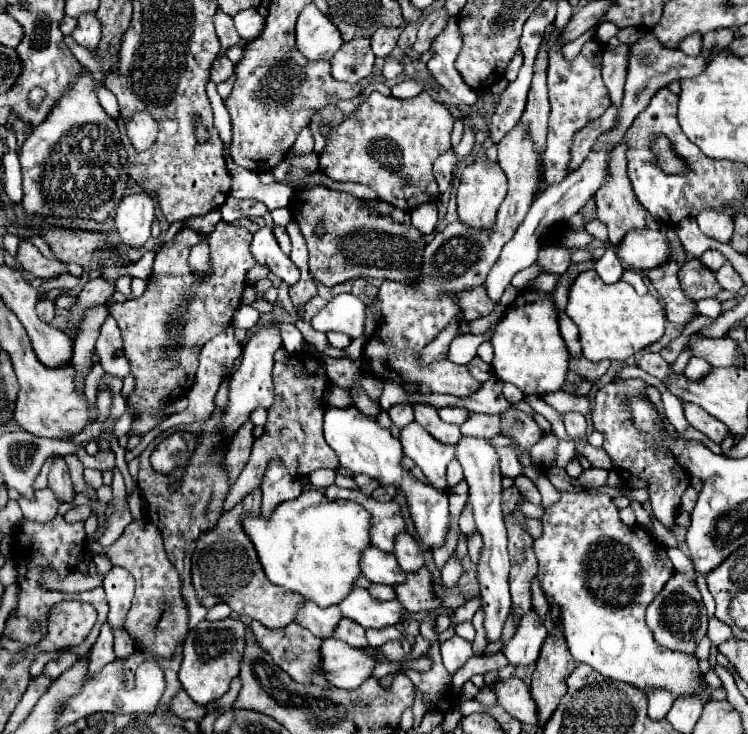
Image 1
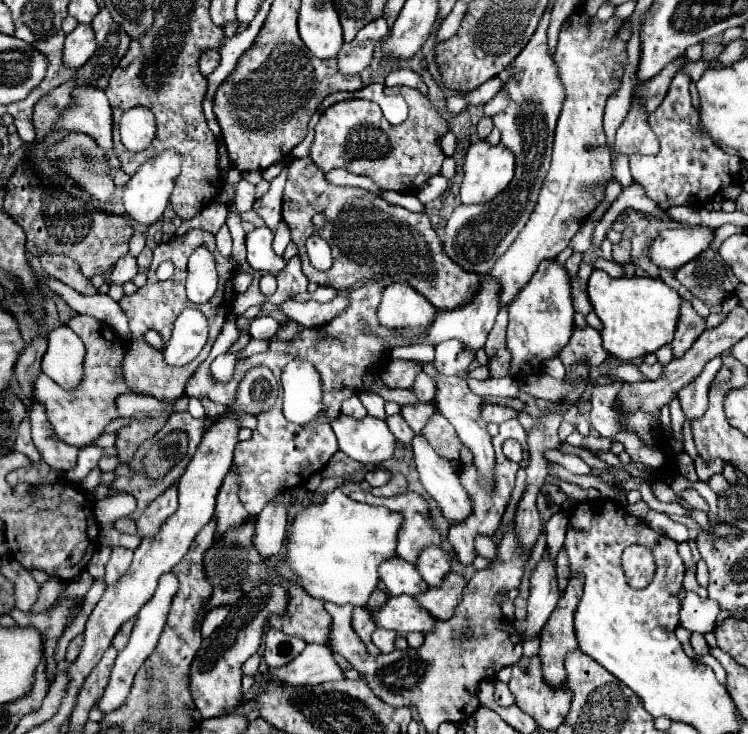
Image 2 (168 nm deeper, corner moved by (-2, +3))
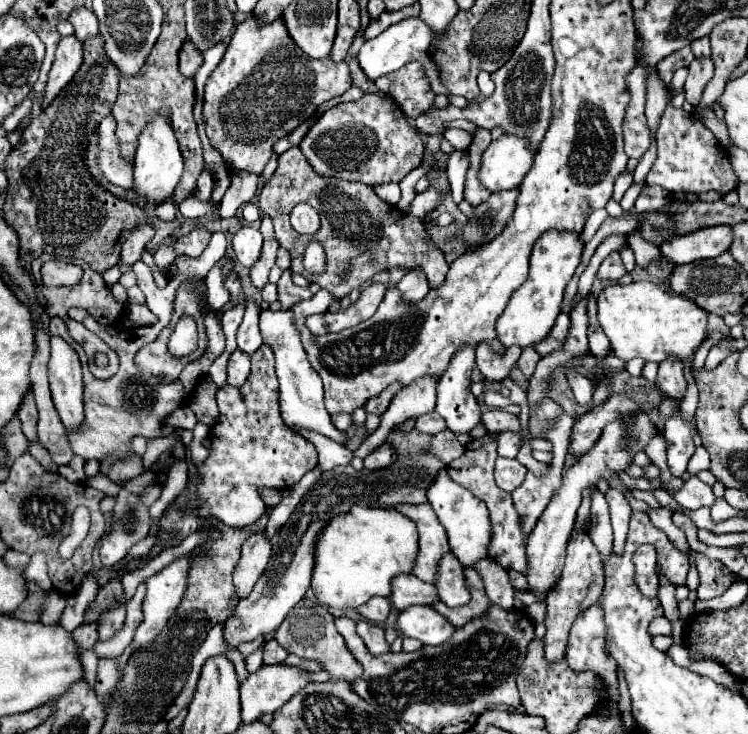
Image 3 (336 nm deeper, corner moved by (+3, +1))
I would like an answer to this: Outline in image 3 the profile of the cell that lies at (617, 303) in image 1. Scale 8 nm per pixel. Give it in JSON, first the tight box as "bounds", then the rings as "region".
{"bounds":[598,281,708,363],"region":[[[650,281],[608,285],[598,295],[598,321],[612,343],[612,355],[622,361],[640,357],[662,363],[668,357],[686,361],[708,337],[708,313],[684,295],[670,295]]]}

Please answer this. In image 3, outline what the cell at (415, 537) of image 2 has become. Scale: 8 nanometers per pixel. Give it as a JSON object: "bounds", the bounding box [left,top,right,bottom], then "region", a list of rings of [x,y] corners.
{"bounds":[398,505,450,583],"region":[[[398,505],[400,513],[408,515],[418,525],[420,535],[420,551],[414,567],[414,575],[426,583],[434,583],[438,579],[438,561],[442,553],[450,551],[446,541],[446,531],[438,521],[434,509],[426,505]]]}

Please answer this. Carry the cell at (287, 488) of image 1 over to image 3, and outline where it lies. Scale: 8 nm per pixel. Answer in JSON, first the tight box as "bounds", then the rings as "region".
{"bounds":[234,533,272,599],"region":[[[254,533],[244,541],[238,569],[234,569],[234,587],[238,589],[238,599],[248,597],[252,593],[258,577],[266,569],[270,553],[272,545],[266,541],[264,533]]]}

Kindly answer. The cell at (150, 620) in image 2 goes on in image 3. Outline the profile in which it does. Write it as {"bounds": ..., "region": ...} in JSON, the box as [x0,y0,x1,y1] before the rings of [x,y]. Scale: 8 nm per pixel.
{"bounds":[134,553,192,651],"region":[[[192,553],[180,555],[178,559],[174,559],[170,565],[166,565],[162,571],[158,571],[156,575],[152,575],[146,581],[148,593],[146,593],[146,599],[144,599],[144,605],[142,605],[144,621],[134,633],[134,651],[150,645],[150,641],[166,627],[166,623],[168,623],[170,615],[174,613],[174,609],[178,609],[178,605],[180,605],[180,601],[184,597],[184,591],[186,591],[186,573],[190,569],[190,557],[192,557]]]}

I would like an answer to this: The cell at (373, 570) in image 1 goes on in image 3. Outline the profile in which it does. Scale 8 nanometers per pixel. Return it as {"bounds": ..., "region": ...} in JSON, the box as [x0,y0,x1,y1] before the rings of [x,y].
{"bounds":[390,575,440,611],"region":[[[398,575],[392,581],[390,601],[398,611],[404,611],[412,605],[432,605],[434,601],[440,601],[440,597],[434,585],[424,583],[414,575]]]}

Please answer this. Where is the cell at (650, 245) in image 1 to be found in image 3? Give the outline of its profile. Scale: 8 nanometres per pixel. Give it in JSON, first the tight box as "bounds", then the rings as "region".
{"bounds":[660,225,732,265],"region":[[[728,225],[706,227],[702,231],[664,241],[660,251],[676,265],[682,265],[682,263],[710,259],[726,253],[730,249],[730,239],[732,239],[732,227]]]}

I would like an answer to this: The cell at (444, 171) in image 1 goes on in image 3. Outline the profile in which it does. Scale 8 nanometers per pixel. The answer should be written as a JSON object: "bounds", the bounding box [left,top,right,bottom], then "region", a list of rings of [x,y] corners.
{"bounds":[372,183,400,205],"region":[[[396,183],[376,185],[376,187],[372,187],[372,189],[374,189],[374,193],[376,193],[378,197],[382,197],[382,201],[386,201],[386,203],[396,205],[396,203],[398,203],[398,199],[400,199],[400,187],[398,187]]]}

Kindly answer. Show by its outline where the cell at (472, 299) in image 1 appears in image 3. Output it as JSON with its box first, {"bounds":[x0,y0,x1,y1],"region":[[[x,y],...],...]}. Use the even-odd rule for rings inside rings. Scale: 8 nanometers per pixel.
{"bounds":[260,147,448,297],"region":[[[300,147],[288,149],[278,157],[278,169],[260,191],[260,211],[272,219],[280,247],[288,249],[292,257],[292,273],[318,283],[336,297],[346,297],[352,289],[364,285],[376,273],[386,269],[416,269],[420,265],[428,277],[430,287],[438,287],[446,279],[448,263],[444,261],[444,255],[430,243],[430,237],[418,217],[400,213],[398,207],[384,203],[370,185],[318,175],[302,155]],[[298,203],[310,203],[314,209],[318,209],[320,215],[328,215],[322,217],[320,233],[310,237],[292,229],[290,211]],[[312,241],[324,245],[326,253],[326,269],[318,275],[308,273],[302,265],[304,251]],[[348,263],[352,263],[350,279],[342,281],[340,273]]]}

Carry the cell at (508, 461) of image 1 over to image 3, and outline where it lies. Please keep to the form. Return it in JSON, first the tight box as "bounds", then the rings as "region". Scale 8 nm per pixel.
{"bounds":[498,431,520,459],"region":[[[502,431],[498,435],[498,455],[500,457],[510,457],[514,459],[518,449],[520,449],[520,435],[518,433],[512,433],[512,431]]]}

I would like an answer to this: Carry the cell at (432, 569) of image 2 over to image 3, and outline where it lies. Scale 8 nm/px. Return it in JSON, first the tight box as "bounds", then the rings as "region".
{"bounds":[438,553,470,607],"region":[[[446,553],[438,569],[438,595],[448,607],[460,607],[470,601],[470,589],[466,585],[464,567],[452,553]]]}

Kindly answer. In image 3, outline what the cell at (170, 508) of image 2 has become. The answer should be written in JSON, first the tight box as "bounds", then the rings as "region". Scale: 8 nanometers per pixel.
{"bounds":[150,453,188,517],"region":[[[188,453],[184,455],[184,459],[176,461],[170,467],[168,479],[166,479],[166,483],[162,487],[160,499],[154,505],[150,505],[150,515],[152,517],[160,517],[162,511],[168,507],[168,503],[174,501],[182,493],[182,489],[186,487],[186,481],[188,481],[188,461],[186,461],[186,457],[188,457]]]}

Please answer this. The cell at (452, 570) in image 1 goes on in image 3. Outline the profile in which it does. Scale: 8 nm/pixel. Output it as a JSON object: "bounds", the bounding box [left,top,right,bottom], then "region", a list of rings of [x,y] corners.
{"bounds":[448,437,528,575],"region":[[[484,437],[472,439],[466,445],[466,453],[448,465],[448,477],[452,481],[456,481],[458,485],[462,485],[464,489],[468,489],[470,493],[474,493],[478,499],[482,499],[488,505],[490,519],[492,519],[492,543],[488,549],[490,557],[496,563],[500,563],[504,569],[514,569],[514,571],[526,575],[528,557],[526,557],[526,537],[522,533],[522,519],[520,519],[520,513],[514,509],[512,495],[502,491],[494,483],[494,461],[496,461],[496,457],[498,457],[496,441],[484,441]]]}

